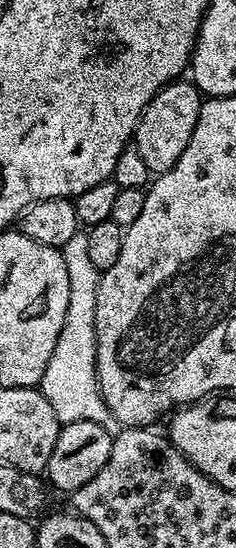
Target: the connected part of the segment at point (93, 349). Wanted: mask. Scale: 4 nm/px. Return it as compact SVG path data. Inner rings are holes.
M86 233L74 235L61 250L65 257L65 269L69 273L69 309L65 309L65 325L61 325L61 337L57 337L53 357L49 357L49 365L45 365L45 373L41 377L38 390L42 391L45 401L53 405L53 413L57 413L57 421L61 425L77 421L93 421L101 425L105 433L114 437L123 432L124 426L117 421L117 417L113 417L113 413L109 413L109 405L105 405L97 377L97 289L101 272L89 258L89 237Z

